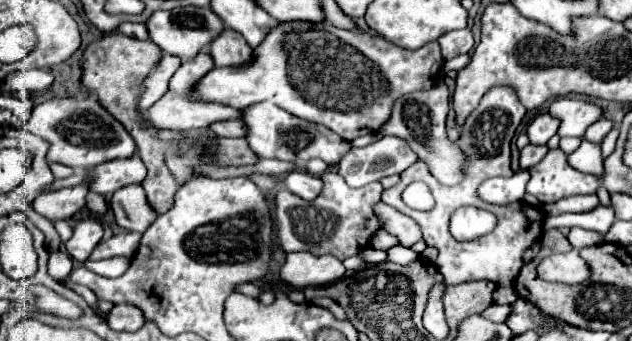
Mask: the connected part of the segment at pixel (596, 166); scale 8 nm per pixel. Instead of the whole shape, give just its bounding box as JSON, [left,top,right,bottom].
[569,138,603,176]

